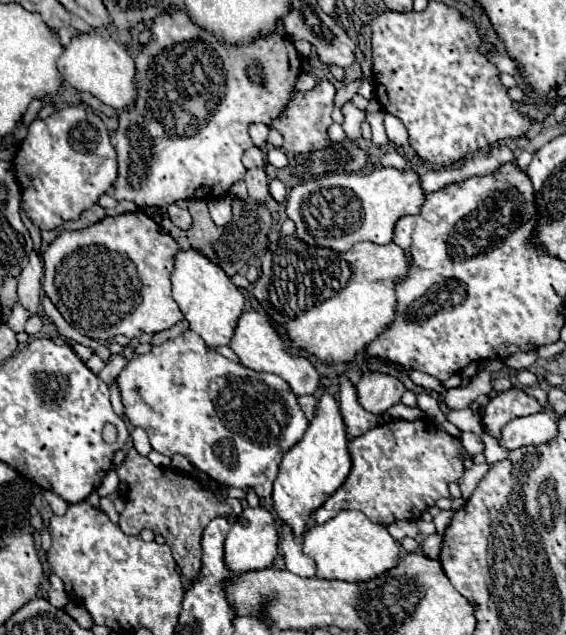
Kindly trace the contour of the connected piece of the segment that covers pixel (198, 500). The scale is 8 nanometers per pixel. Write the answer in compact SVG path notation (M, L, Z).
M134 448L128 450L126 460L116 468L118 478L128 482L128 494L126 494L126 508L120 514L120 528L126 534L140 534L140 530L150 528L154 534L162 534L166 544L174 552L174 560L180 566L182 574L190 580L196 580L200 574L202 564L202 530L204 526L218 516L230 518L236 516L242 510L240 500L236 498L224 498L218 500L210 490L202 488L200 482L192 476L186 476L172 468L160 468L154 466L148 458L140 456Z

